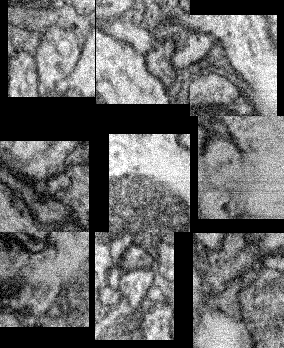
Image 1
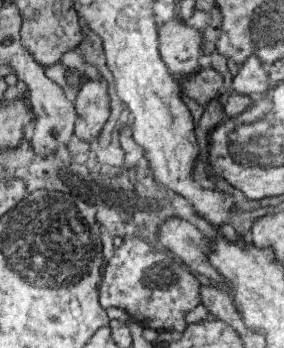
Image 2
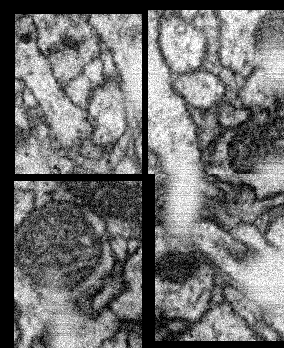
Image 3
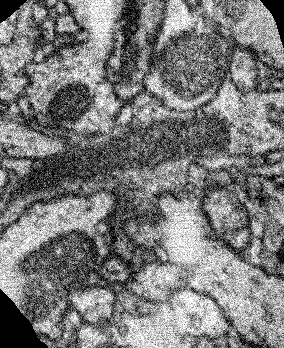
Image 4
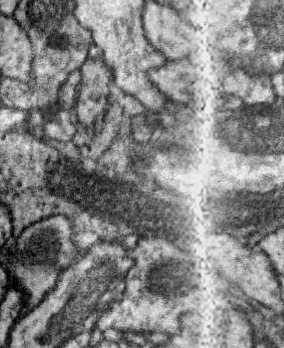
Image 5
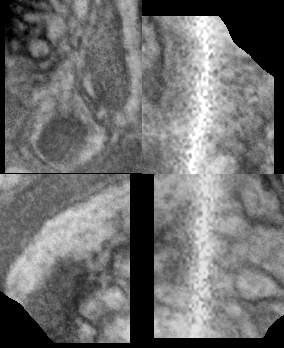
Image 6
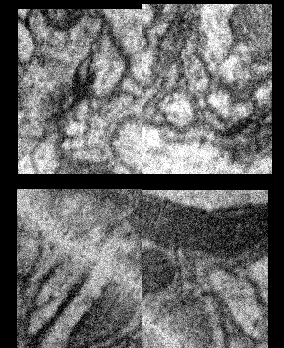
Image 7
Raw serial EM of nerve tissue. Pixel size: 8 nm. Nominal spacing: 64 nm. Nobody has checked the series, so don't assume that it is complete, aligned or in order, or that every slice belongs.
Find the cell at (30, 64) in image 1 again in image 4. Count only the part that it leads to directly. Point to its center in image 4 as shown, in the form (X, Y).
(227, 216)

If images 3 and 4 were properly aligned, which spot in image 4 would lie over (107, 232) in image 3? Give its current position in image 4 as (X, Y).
(156, 105)

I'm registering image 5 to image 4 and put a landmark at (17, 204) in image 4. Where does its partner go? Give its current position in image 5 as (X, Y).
(265, 205)

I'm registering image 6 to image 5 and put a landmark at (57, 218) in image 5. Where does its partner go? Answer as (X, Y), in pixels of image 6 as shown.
(170, 115)

